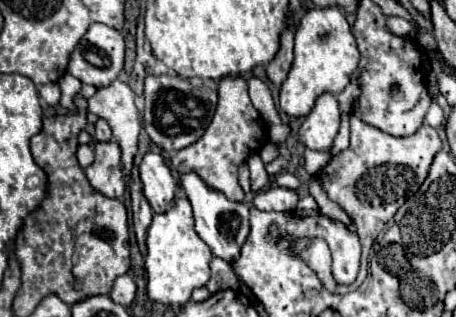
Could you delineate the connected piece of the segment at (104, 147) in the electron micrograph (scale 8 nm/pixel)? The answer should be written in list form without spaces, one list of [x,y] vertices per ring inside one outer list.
[[[117,142],[95,144],[95,162],[85,168],[91,186],[107,198],[123,198],[125,180],[121,172],[121,150]]]

